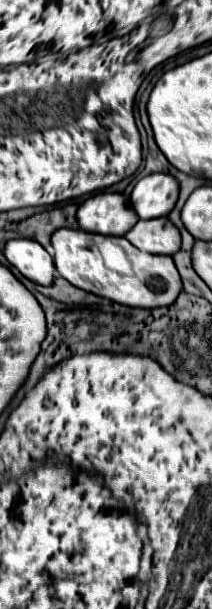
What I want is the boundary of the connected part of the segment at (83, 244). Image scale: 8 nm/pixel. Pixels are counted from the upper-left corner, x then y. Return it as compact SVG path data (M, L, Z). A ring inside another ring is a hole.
M64 227L64 229L54 231L52 247L56 251L54 253L54 267L56 267L58 275L82 291L94 293L98 297L104 297L104 299L110 299L110 301L116 301L116 303L128 305L128 307L154 309L154 307L172 305L172 301L176 301L176 297L182 291L182 285L180 285L180 275L178 275L170 255L142 253L136 247L132 247L124 237L114 237L114 243L126 251L130 265L132 265L132 271L134 271L134 275L120 275L120 273L110 271L102 263L98 243L104 239L106 239L104 235L86 233L82 229L66 229Z

